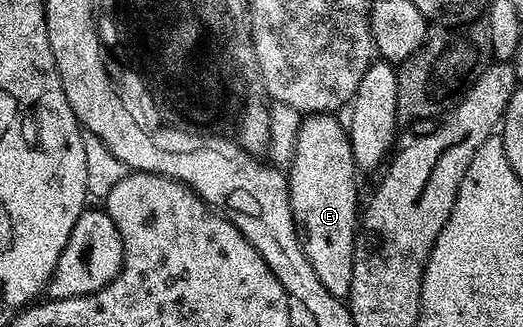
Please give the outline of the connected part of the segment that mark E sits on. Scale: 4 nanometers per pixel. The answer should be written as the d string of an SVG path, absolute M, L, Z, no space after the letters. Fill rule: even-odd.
M334 113L308 114L299 123L295 151L286 171L287 191L289 192L289 204L293 212L295 228L299 232L299 238L303 241L303 251L313 264L313 272L325 284L325 289L333 292L333 296L346 299L351 293L351 281L353 280L353 254L355 253L355 235L357 233L357 219L361 214L361 198L355 191L355 178L357 171L351 141L347 139L347 131L344 123L339 123Z

